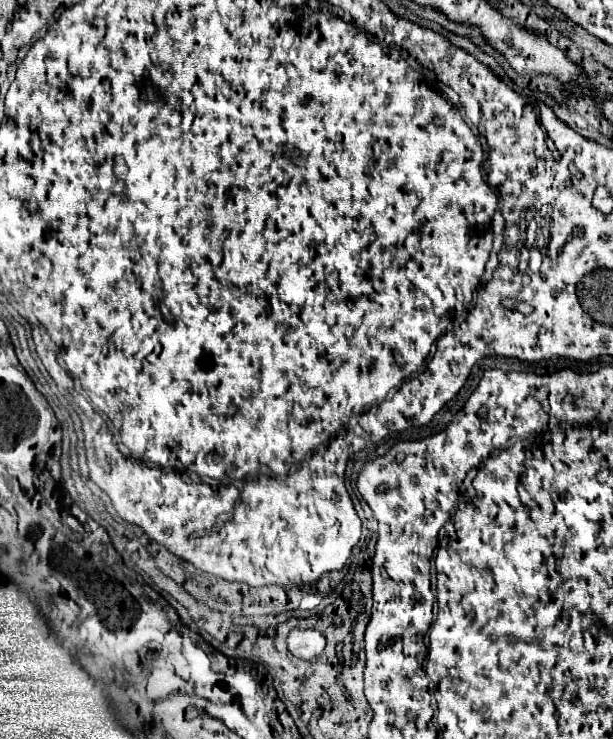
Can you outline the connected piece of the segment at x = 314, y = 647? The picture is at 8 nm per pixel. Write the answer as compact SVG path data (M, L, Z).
M294 629L288 637L288 649L296 657L306 659L306 661L322 655L324 647L326 647L324 635L314 629Z

